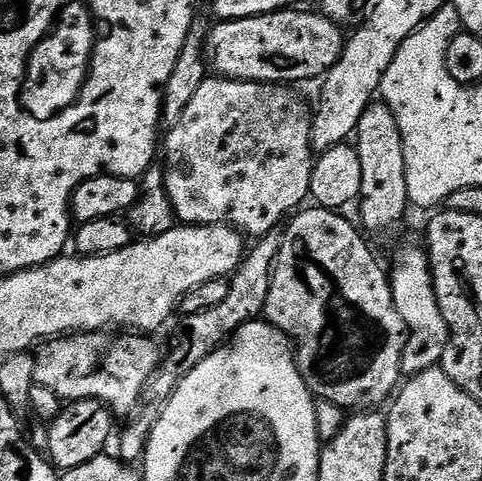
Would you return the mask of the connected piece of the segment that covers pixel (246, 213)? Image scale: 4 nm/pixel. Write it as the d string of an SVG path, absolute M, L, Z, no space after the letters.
M218 74L208 75L207 79L201 82L201 87L197 89L197 94L193 94L189 106L185 106L185 114L181 114L179 121L166 133L165 143L161 148L161 167L165 178L163 189L173 202L176 217L184 225L225 224L228 228L234 228L244 237L258 238L276 231L292 213L302 209L308 203L311 194L311 175L316 162L316 157L311 151L311 117L313 112L312 109L307 109L306 102L295 91L294 87L285 84L262 84L256 80L228 80L227 77Z

